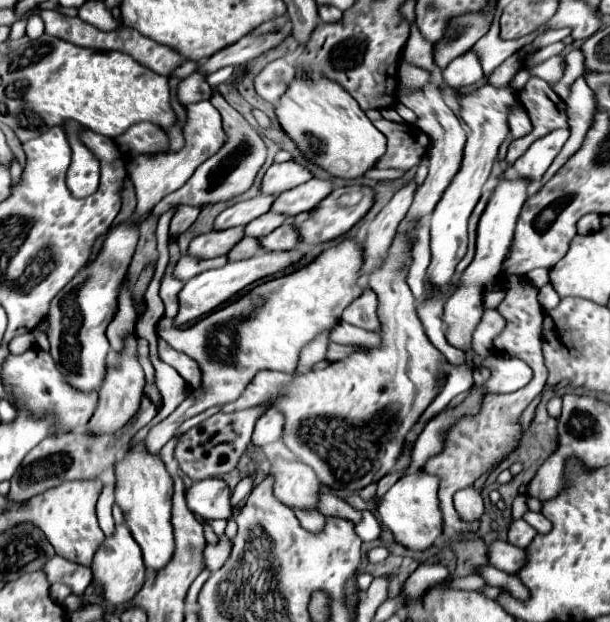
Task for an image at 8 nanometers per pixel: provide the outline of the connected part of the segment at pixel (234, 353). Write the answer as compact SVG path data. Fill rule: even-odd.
M344 237L340 245L326 249L304 269L258 285L236 303L206 315L192 327L178 329L172 321L168 323L168 319L162 317L156 329L158 337L162 337L176 351L182 351L198 361L202 367L202 387L192 391L188 399L174 409L174 413L154 425L148 431L144 445L156 455L176 435L180 423L208 407L226 405L238 399L252 377L262 369L294 373L300 349L320 331L332 329L340 321L344 307L362 293L362 263L364 255L358 241Z

